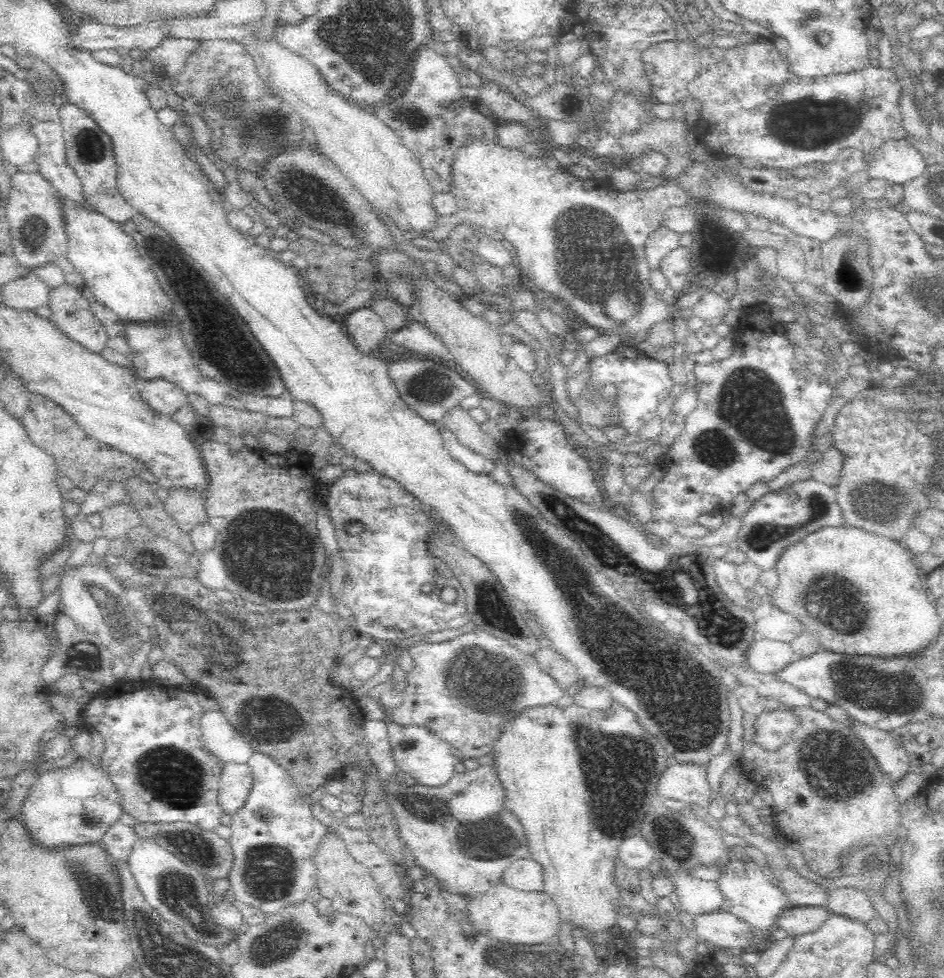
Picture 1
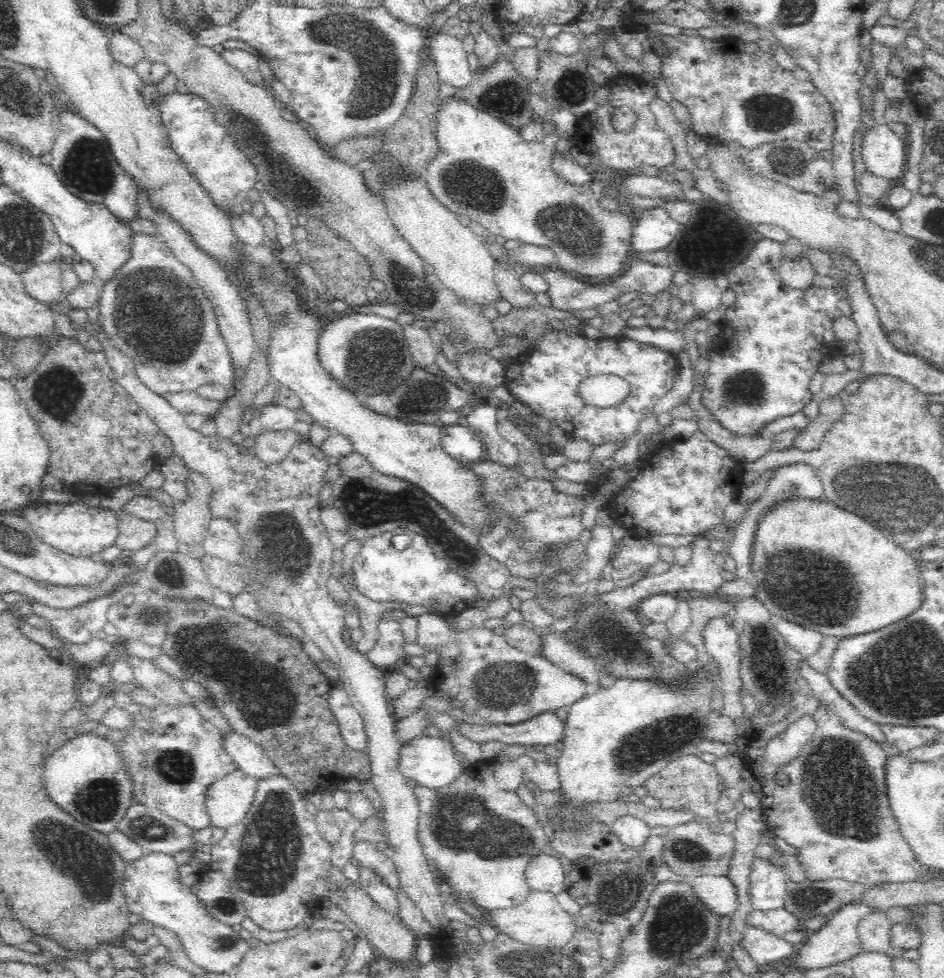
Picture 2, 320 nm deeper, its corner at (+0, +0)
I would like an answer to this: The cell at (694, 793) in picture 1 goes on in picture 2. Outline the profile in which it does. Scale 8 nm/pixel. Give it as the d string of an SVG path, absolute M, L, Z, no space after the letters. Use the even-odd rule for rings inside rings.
M692 753L672 760L666 768L645 782L645 788L650 796L661 801L663 808L690 808L701 818L714 821L720 798L720 791L718 791L720 777L713 765L703 762L699 754Z

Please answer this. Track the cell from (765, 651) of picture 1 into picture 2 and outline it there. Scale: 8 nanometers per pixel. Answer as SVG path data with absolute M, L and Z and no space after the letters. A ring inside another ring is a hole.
M720 617L706 626L703 635L707 652L718 663L720 670L720 690L723 693L720 711L737 720L744 715L739 701L740 690L743 688L740 671L744 658L740 635L725 618Z

